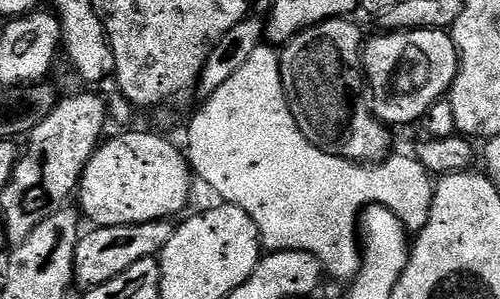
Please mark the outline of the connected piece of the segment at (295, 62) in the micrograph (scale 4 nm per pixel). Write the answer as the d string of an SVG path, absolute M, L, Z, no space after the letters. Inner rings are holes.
M351 17L326 19L306 27L282 44L279 68L287 104L306 139L330 155L342 155L344 159L370 165L388 158L393 148L388 124L381 122L366 102L358 103L351 92L364 90L362 70L358 66L343 67L343 63L358 64L361 59L365 35L353 20Z

